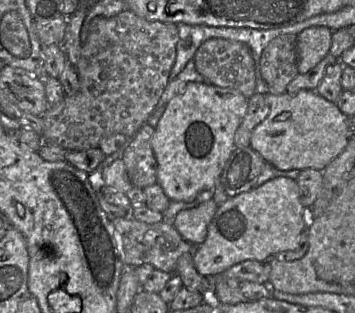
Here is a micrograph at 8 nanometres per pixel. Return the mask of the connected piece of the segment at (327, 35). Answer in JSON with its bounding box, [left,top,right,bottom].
[297,26,332,73]

